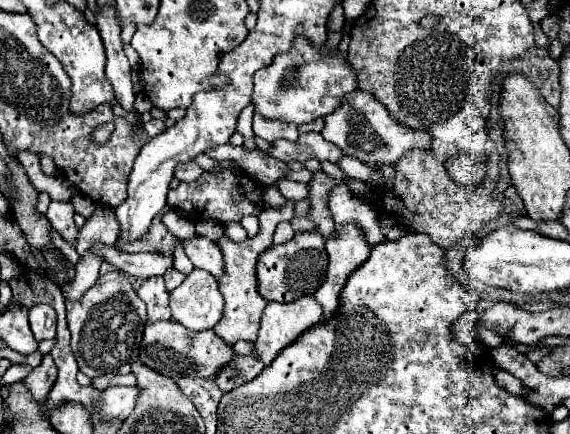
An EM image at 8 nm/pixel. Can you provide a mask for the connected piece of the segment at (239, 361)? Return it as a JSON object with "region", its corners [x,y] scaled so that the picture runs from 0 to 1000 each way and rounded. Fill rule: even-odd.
{"region":[[[412,816],[405,839],[391,843],[391,853],[384,853],[384,866],[377,866],[377,880],[391,903],[405,903],[405,899],[426,889],[430,880],[451,871],[461,848],[465,843],[454,834],[454,825],[444,825],[444,820],[426,825],[426,820]]]}

